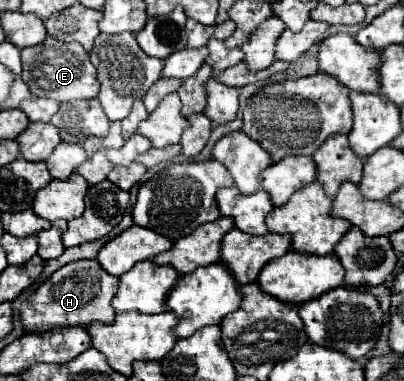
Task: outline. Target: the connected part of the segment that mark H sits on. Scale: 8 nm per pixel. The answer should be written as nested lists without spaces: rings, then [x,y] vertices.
[[[78,260],[62,266],[46,278],[20,306],[20,320],[26,332],[46,332],[62,326],[88,326],[90,322],[114,322],[114,308],[110,300],[118,290],[118,278],[102,270],[96,260]]]

